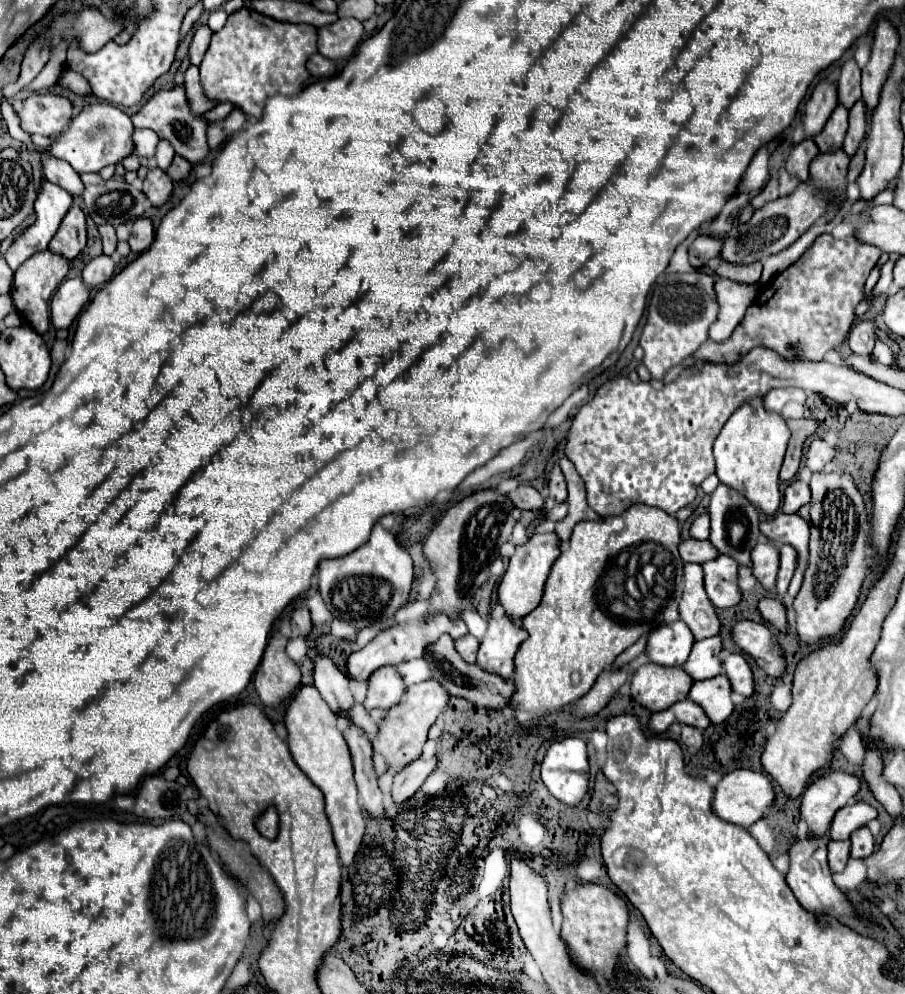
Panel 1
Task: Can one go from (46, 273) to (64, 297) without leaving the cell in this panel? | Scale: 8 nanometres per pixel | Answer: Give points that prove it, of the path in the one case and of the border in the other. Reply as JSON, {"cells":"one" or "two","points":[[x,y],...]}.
{"cells":"two","points":[[50,325],[50,299],[52,298],[54,291],[57,291],[57,288],[61,285],[61,282],[68,277]]}

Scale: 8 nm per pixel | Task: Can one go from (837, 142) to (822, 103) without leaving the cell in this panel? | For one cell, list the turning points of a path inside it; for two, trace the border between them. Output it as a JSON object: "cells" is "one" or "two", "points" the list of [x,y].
{"cells":"two","points":[[813,139],[823,129],[831,112],[840,103]]}

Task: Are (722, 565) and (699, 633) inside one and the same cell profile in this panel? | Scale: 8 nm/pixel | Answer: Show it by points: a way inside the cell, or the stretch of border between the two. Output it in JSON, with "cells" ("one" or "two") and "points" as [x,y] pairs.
{"cells":"two","points":[[702,565],[705,592],[707,593],[708,599],[714,604],[716,611],[719,612]]}

